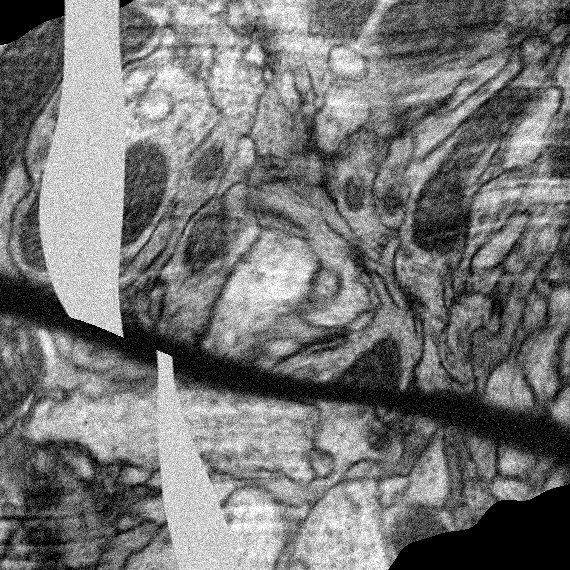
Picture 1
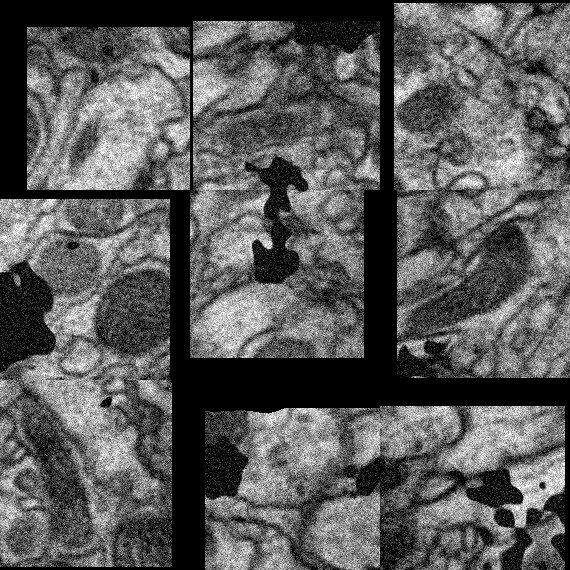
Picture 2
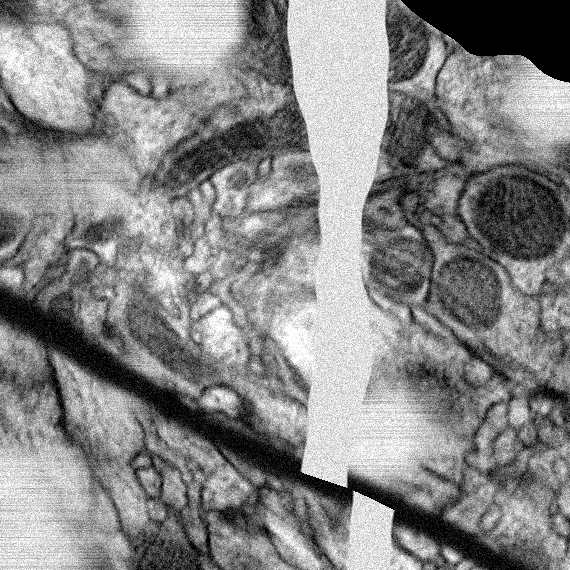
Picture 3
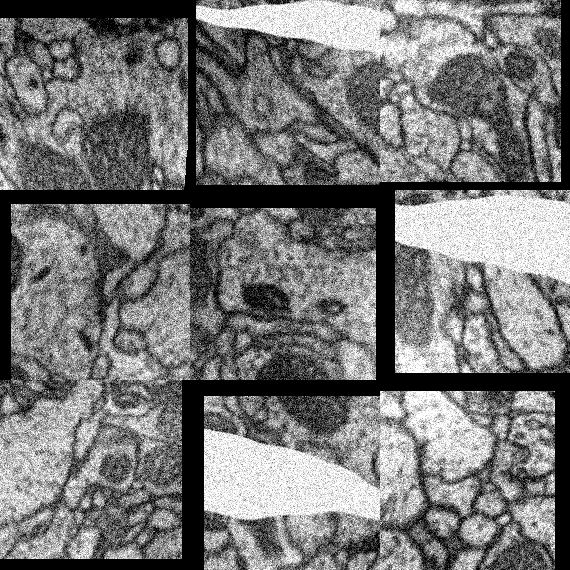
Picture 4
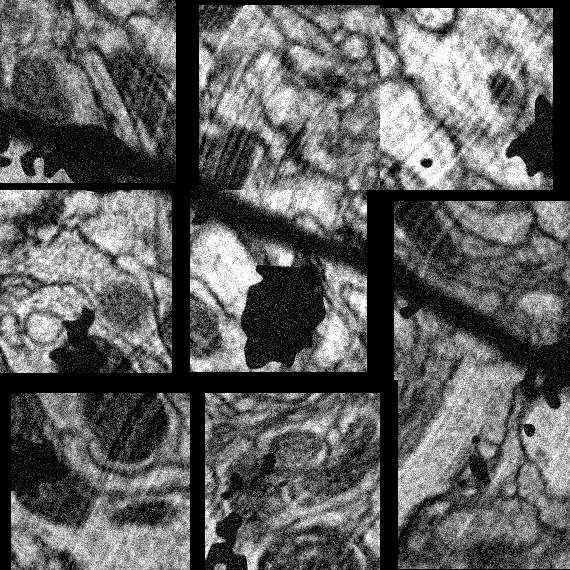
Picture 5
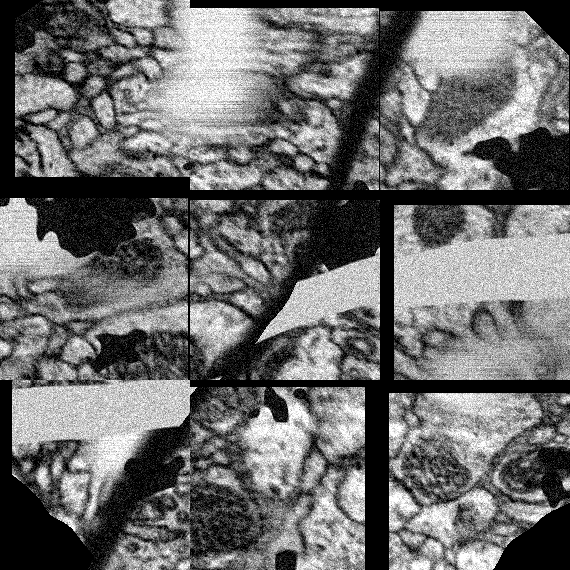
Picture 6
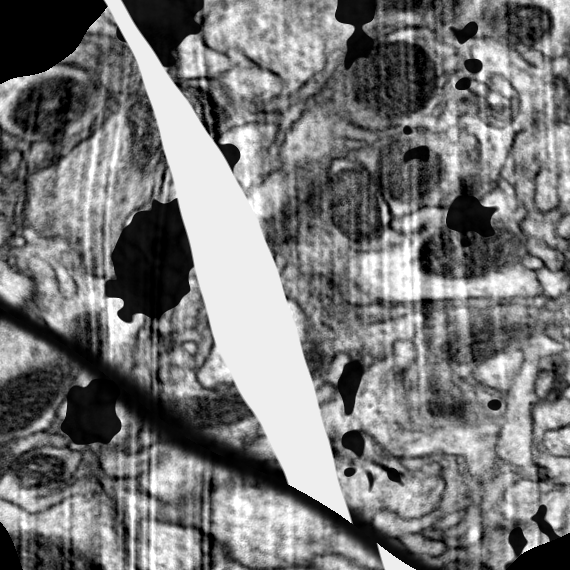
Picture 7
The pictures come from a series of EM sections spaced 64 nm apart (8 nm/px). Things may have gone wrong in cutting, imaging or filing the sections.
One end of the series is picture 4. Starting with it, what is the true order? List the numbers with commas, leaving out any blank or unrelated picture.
4, 1, 5, 2, 3, 7, 6

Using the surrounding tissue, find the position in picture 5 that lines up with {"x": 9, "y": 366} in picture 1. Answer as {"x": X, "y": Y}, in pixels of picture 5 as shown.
{"x": 322, "y": 557}

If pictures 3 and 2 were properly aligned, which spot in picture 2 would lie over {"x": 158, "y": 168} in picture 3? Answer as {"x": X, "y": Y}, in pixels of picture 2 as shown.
{"x": 40, "y": 401}

